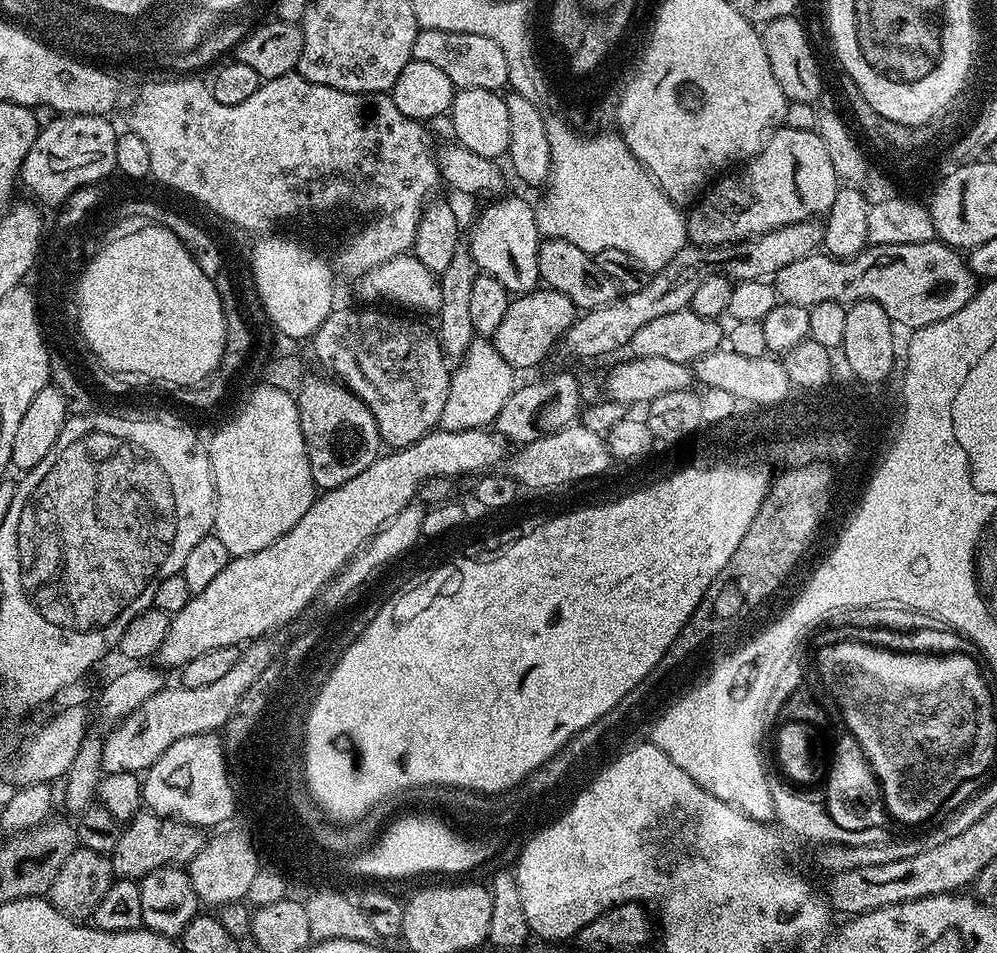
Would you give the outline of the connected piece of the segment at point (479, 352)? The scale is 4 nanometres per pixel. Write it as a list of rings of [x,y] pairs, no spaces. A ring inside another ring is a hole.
[[[488,338],[473,339],[471,346],[457,364],[460,365],[457,368],[455,366],[448,382],[448,397],[439,427],[445,432],[487,429],[495,421],[498,410],[506,406],[506,398],[510,398],[512,391],[517,388],[517,373],[498,354],[498,350]]]

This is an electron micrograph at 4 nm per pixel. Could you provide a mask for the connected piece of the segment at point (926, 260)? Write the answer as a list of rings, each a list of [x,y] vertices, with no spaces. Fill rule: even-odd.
[[[934,239],[909,244],[874,244],[848,260],[837,260],[835,256],[827,254],[798,258],[798,262],[790,262],[790,266],[782,266],[782,270],[776,272],[774,283],[777,297],[785,304],[809,309],[818,302],[838,302],[847,306],[860,300],[873,300],[882,306],[882,310],[886,310],[893,325],[900,327],[901,324],[907,330],[915,330],[942,322],[950,318],[950,314],[958,314],[958,310],[962,310],[962,306],[966,306],[966,302],[975,296],[978,277],[968,269],[967,259],[957,249]]]

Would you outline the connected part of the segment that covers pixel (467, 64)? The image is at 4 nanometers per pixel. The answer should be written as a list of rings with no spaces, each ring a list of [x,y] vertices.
[[[420,28],[414,38],[412,59],[442,70],[442,74],[450,78],[453,89],[456,90],[465,88],[500,92],[509,87],[506,57],[491,38],[485,38],[482,34],[458,34],[454,30]]]

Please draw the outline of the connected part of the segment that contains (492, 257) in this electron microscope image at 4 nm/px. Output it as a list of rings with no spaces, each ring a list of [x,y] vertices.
[[[507,196],[493,199],[489,208],[481,210],[472,237],[467,237],[466,243],[483,275],[494,278],[510,294],[523,294],[541,283],[538,250],[542,237],[536,225],[536,208],[520,196]]]

